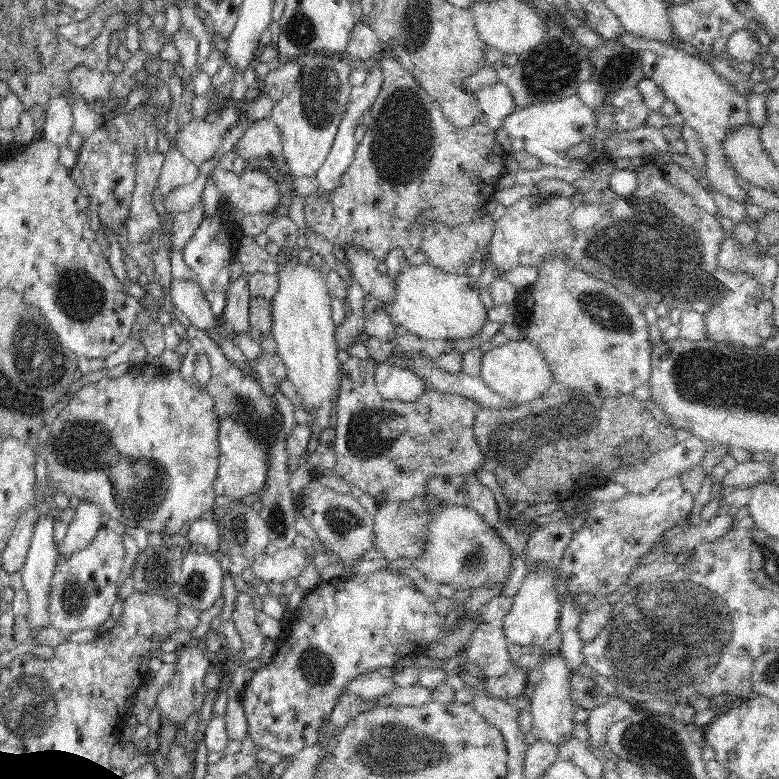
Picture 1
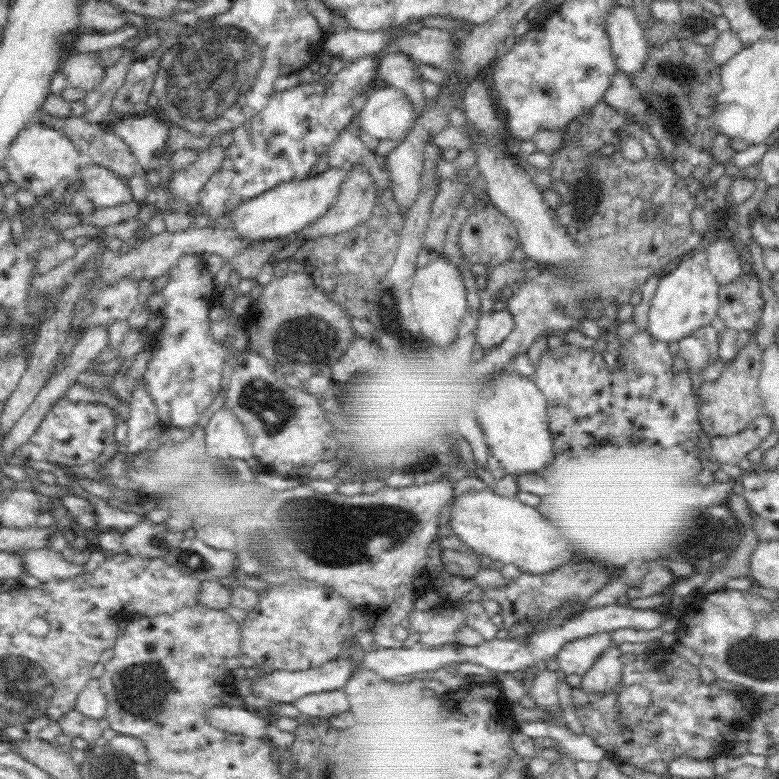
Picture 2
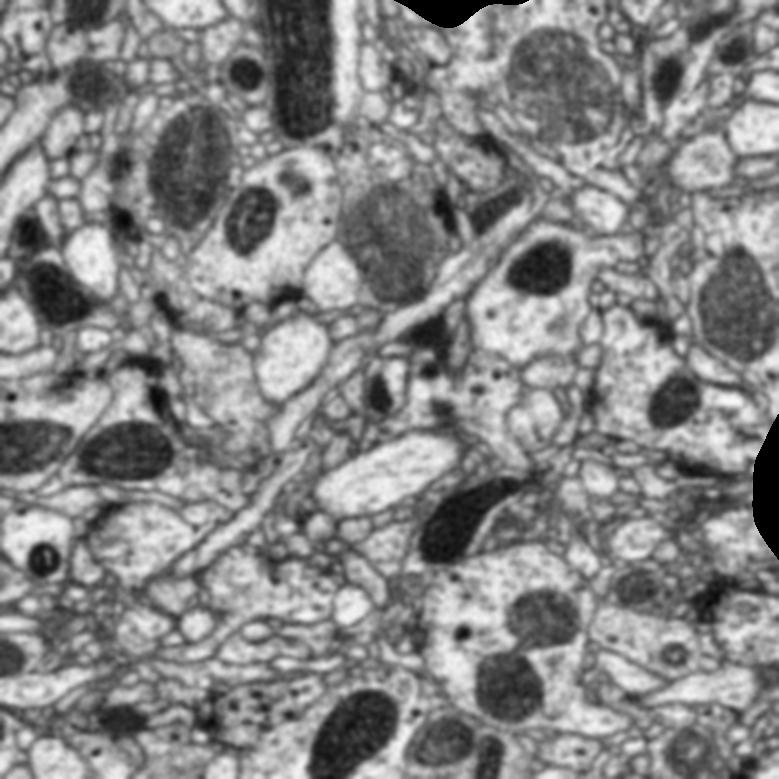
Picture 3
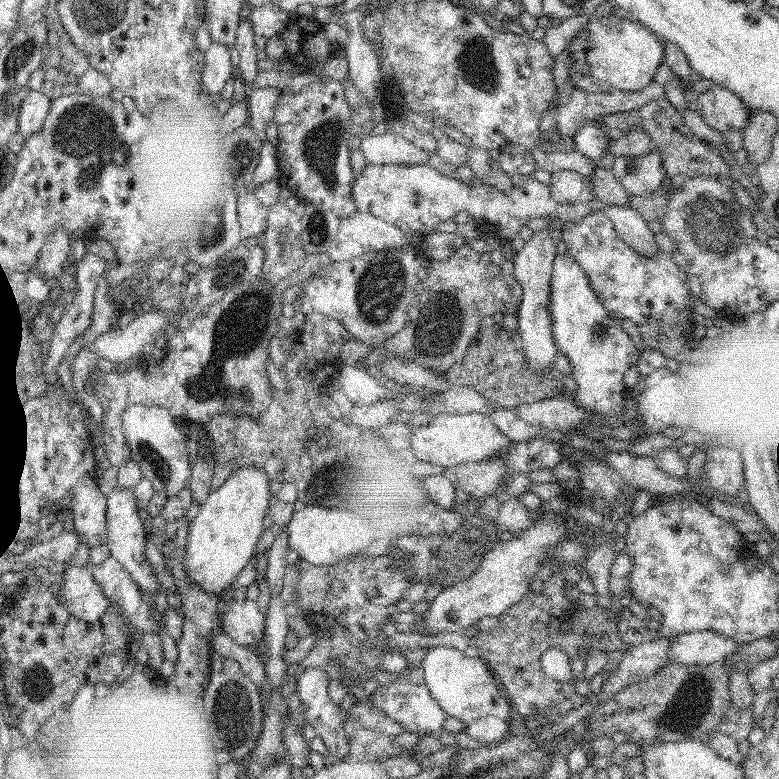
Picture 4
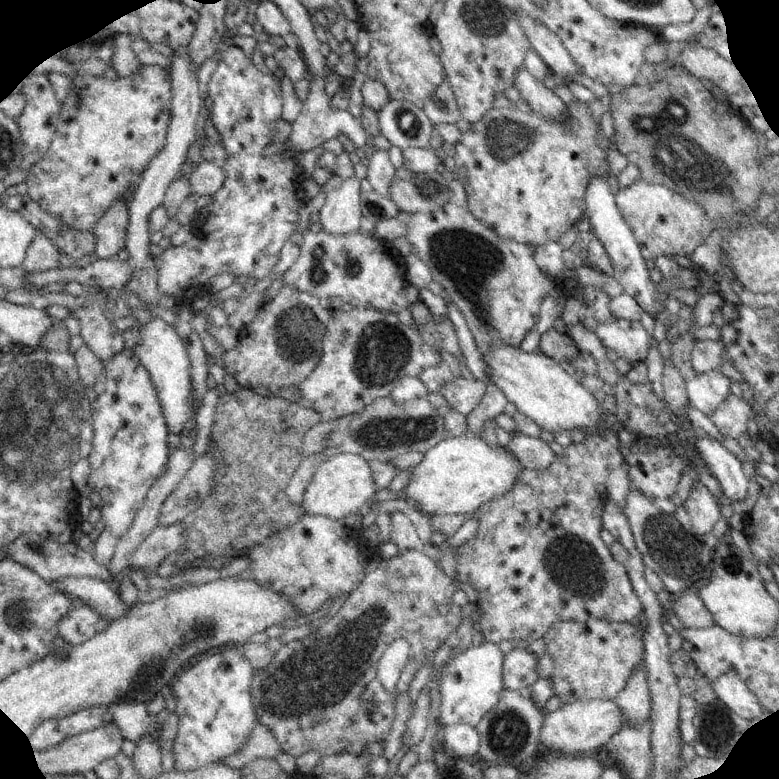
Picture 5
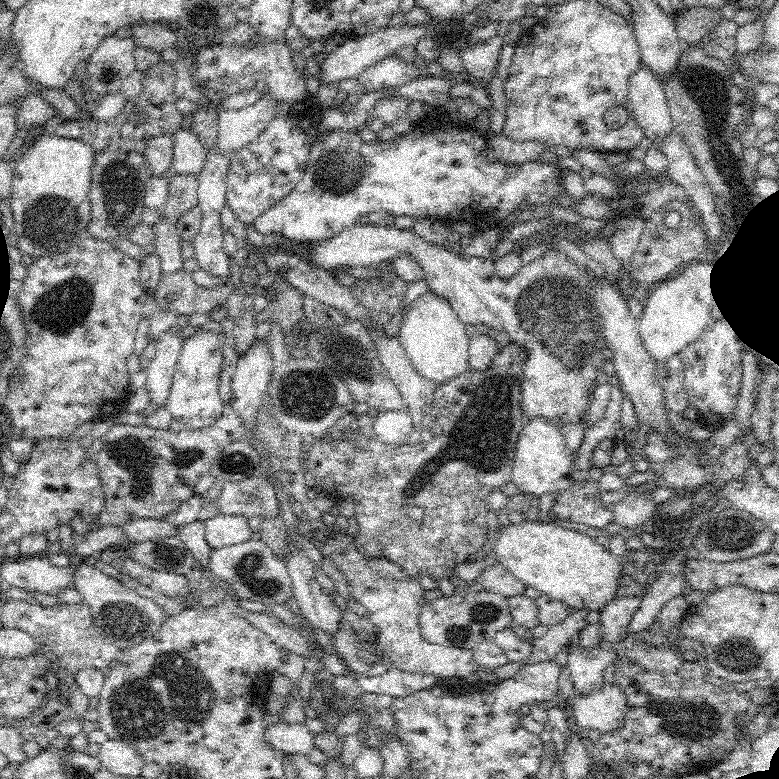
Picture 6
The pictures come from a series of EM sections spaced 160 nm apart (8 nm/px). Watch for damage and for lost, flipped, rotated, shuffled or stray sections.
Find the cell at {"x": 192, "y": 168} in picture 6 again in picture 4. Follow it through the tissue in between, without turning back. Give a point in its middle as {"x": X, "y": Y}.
{"x": 642, "y": 176}

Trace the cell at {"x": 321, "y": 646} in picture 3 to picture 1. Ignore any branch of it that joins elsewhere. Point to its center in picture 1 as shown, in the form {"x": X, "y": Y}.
{"x": 184, "y": 225}

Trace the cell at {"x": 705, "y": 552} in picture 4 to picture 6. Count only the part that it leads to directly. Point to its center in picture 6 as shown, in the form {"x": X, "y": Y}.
{"x": 567, "y": 69}

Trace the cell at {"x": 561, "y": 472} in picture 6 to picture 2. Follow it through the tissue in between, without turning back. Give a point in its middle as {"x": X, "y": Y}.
{"x": 512, "y": 413}

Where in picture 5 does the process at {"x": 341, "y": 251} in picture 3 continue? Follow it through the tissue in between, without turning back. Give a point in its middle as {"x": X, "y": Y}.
{"x": 344, "y": 481}

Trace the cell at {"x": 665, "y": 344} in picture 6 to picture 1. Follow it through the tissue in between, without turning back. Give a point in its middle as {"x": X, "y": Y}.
{"x": 552, "y": 127}

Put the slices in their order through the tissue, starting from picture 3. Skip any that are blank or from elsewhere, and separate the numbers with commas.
3, 1, 5, 2, 4, 6

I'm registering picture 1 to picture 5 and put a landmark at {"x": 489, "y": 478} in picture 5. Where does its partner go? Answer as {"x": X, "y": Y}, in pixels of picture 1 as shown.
{"x": 398, "y": 265}

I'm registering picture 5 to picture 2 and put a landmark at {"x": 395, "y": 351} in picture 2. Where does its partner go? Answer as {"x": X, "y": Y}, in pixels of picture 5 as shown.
{"x": 361, "y": 417}

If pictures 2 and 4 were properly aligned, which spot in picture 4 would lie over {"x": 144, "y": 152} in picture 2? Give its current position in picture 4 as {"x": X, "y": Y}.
{"x": 634, "y": 153}

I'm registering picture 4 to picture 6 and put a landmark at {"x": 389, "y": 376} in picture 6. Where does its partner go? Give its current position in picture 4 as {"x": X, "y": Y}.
{"x": 402, "y": 390}

